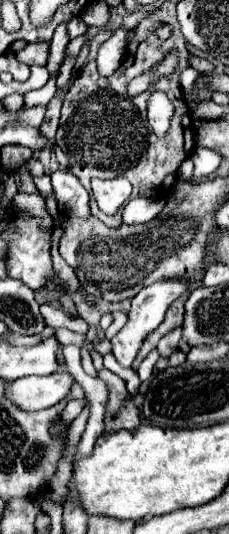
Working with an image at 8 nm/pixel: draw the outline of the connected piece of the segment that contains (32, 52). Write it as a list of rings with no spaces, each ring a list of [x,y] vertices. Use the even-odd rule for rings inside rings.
[[[33,42],[33,44],[27,44],[19,54],[17,58],[25,64],[41,64],[45,66],[47,64],[47,58],[49,58],[49,42]]]

